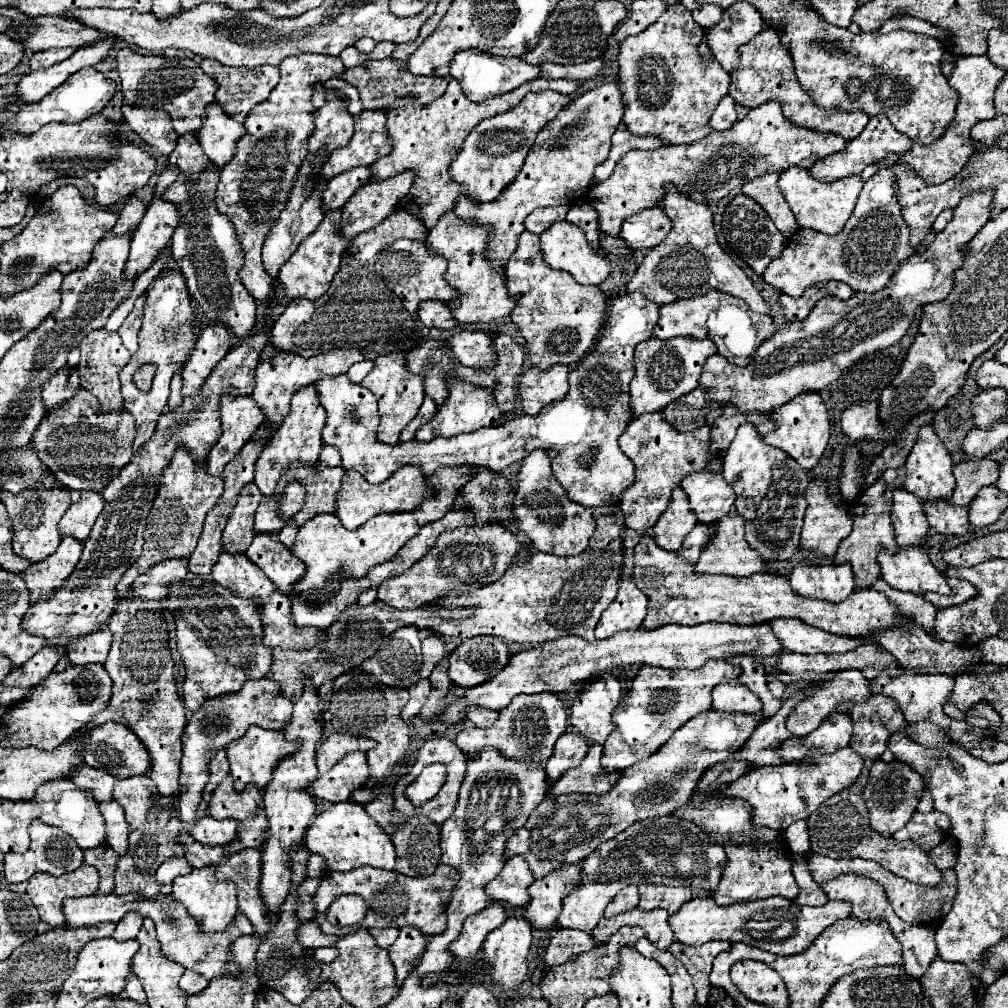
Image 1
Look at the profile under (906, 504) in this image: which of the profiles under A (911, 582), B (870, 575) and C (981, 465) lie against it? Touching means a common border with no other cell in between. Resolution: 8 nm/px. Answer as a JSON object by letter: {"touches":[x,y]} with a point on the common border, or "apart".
{"A":{"touches":[912,546]},"B":{"touches":[893,524]},"C":"apart"}

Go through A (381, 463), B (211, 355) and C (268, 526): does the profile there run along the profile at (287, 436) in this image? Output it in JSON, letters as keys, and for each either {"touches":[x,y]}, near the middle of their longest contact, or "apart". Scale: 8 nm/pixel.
{"A":{"touches":[324,410]},"B":"apart","C":{"touches":[271,494]}}

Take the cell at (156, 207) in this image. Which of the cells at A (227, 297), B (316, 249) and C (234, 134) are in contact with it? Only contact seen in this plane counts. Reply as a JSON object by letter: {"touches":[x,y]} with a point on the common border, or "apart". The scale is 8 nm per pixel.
{"A":{"touches":[172,203]},"B":"apart","C":"apart"}

